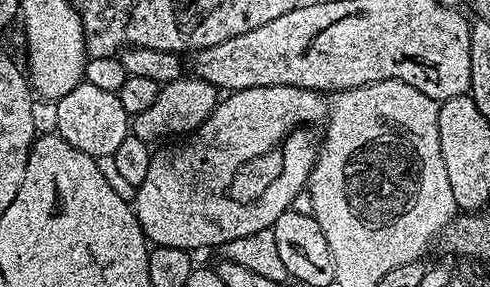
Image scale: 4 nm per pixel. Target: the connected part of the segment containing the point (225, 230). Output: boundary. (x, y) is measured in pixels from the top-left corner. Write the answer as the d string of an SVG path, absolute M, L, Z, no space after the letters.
M261 86L232 92L224 97L224 100L222 97L216 103L213 114L209 114L207 121L182 142L176 143L179 144L176 148L163 148L160 152L159 149L152 151L145 182L141 182L141 186L136 188L133 201L135 217L139 219L141 230L152 245L196 250L195 248L211 248L214 244L224 246L233 239L243 238L266 228L274 229L277 218L281 218L281 214L285 214L294 205L291 203L298 198L299 191L302 193L306 189L307 181L311 179L311 167L315 165L315 157L323 143L327 126L328 101L320 93L297 86Z

